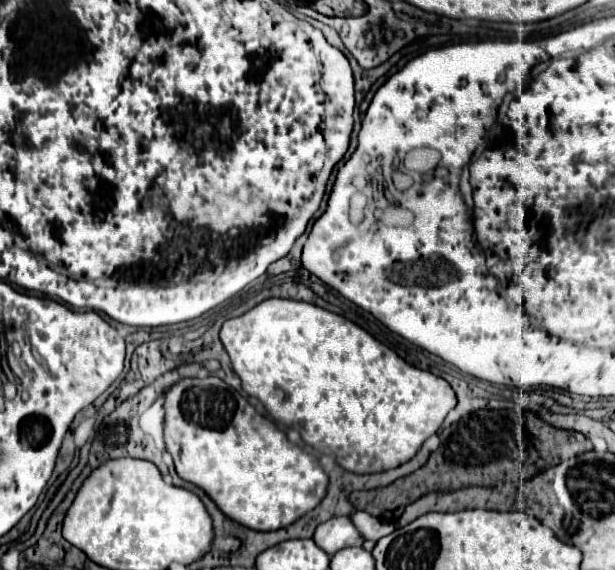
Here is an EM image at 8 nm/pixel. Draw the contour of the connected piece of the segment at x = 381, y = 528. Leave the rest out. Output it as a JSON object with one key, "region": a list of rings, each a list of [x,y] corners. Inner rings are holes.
{"region":[[[355,512],[351,518],[367,540],[379,540],[379,538],[383,538],[395,530],[395,526],[391,522],[377,520],[375,516],[371,516],[367,512]]]}

